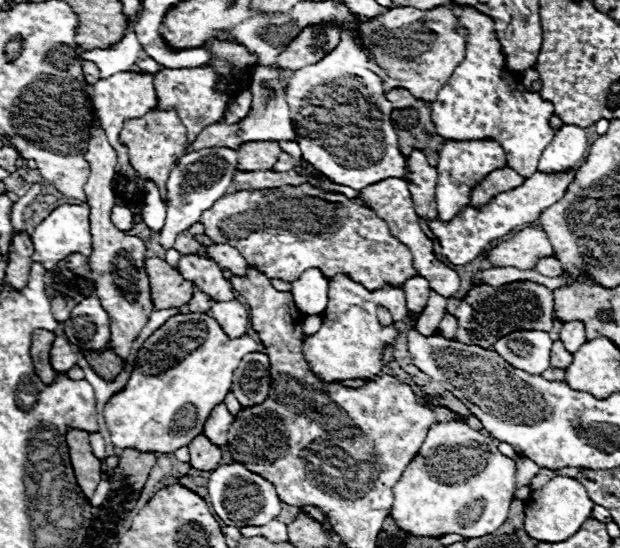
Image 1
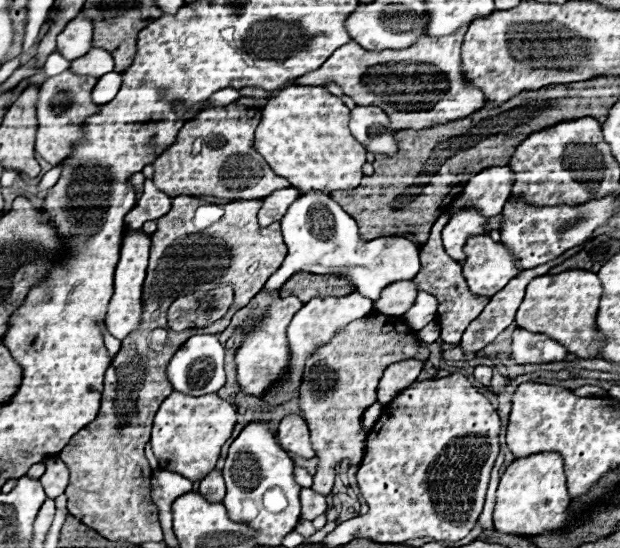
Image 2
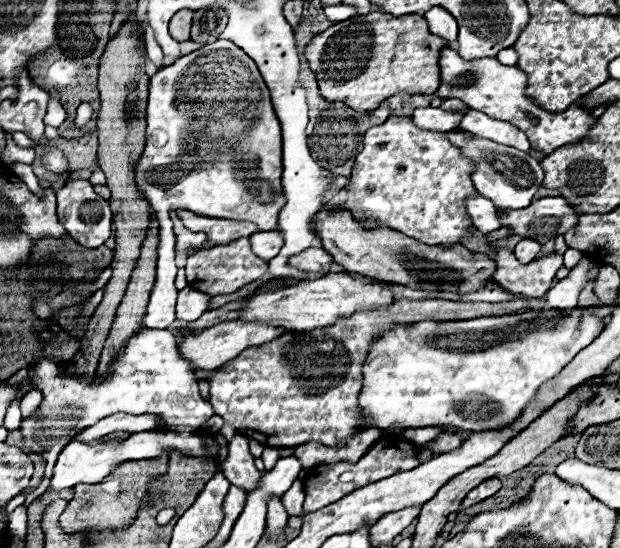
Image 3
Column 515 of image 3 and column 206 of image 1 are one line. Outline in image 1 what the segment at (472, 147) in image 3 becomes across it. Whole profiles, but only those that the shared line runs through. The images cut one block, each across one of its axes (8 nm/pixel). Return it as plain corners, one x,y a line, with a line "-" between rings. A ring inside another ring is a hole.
202,148
196,152
188,152
186,156
180,158
180,166
176,166
170,172
168,178
168,220
166,228
160,232
160,246
162,248
172,248
174,246
174,236
188,228
188,220
200,222
200,216
206,208
210,208
216,200
220,200
226,194
226,188
232,184
234,174
236,174
236,164
238,164
238,152
232,148
-
172,210
182,210
182,212
172,212
-
176,214
184,214
178,218

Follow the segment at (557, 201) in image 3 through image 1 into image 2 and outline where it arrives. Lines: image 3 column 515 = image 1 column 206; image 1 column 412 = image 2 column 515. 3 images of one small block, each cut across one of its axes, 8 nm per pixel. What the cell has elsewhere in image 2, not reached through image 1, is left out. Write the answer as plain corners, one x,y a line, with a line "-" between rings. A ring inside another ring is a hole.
488,234
470,238
464,252
464,278
468,280
470,290
478,296
494,296
520,274
520,268
516,268
512,260
514,256

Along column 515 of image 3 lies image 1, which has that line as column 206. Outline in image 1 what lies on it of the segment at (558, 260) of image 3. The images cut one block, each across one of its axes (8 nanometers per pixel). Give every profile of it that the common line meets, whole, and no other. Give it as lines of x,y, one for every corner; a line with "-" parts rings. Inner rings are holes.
188,254
188,256
180,256
176,268
182,276
186,276
186,280
194,282
204,294
212,296
214,300
234,298
234,290
230,282
222,276
222,270
214,260
200,254

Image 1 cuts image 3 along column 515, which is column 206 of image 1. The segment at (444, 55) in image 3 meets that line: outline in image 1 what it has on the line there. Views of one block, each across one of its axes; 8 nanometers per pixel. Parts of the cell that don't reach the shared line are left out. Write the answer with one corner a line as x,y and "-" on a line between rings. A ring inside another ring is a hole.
210,66
202,68
162,68
160,72
154,74
154,88
158,96
158,108
176,108
182,124
186,124
188,130
188,142
192,142
206,124
214,124
222,120
228,96
224,92
216,90
218,74

